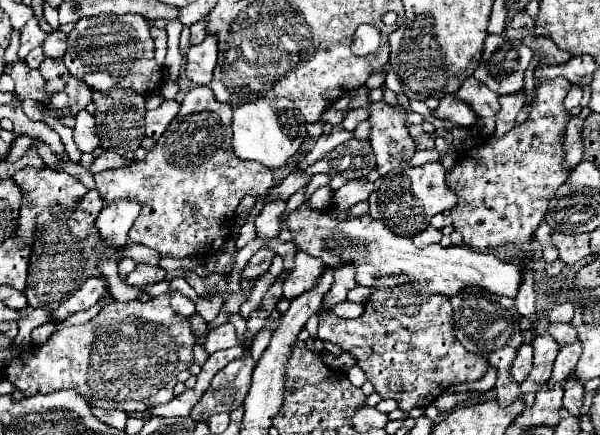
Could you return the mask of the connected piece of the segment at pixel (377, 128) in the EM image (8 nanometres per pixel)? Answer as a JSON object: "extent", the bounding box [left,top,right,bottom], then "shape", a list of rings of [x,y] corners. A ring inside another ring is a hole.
{"extent":[366,101,414,175],"shape":[[[386,101],[370,103],[370,115],[366,119],[370,127],[370,143],[376,155],[376,167],[380,175],[392,169],[408,165],[414,155],[414,141],[408,135],[404,115],[390,107]]]}

